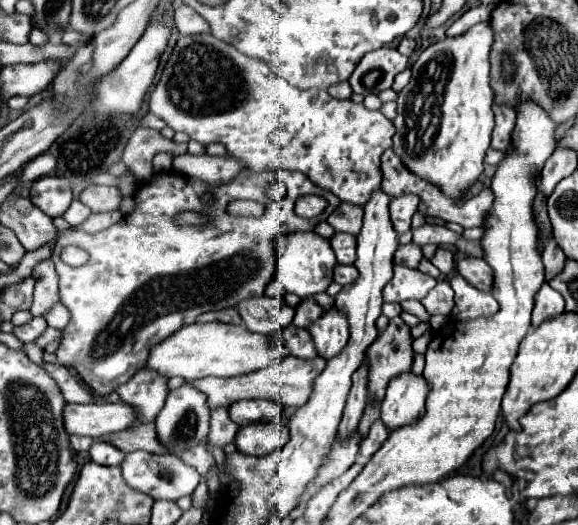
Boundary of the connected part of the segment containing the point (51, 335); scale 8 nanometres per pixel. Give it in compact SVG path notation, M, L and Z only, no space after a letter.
M47 327L45 329L45 333L35 341L41 349L47 345L47 343L51 343L51 341L61 341L61 337L63 337L63 331L59 331L59 329L53 329L53 327Z

